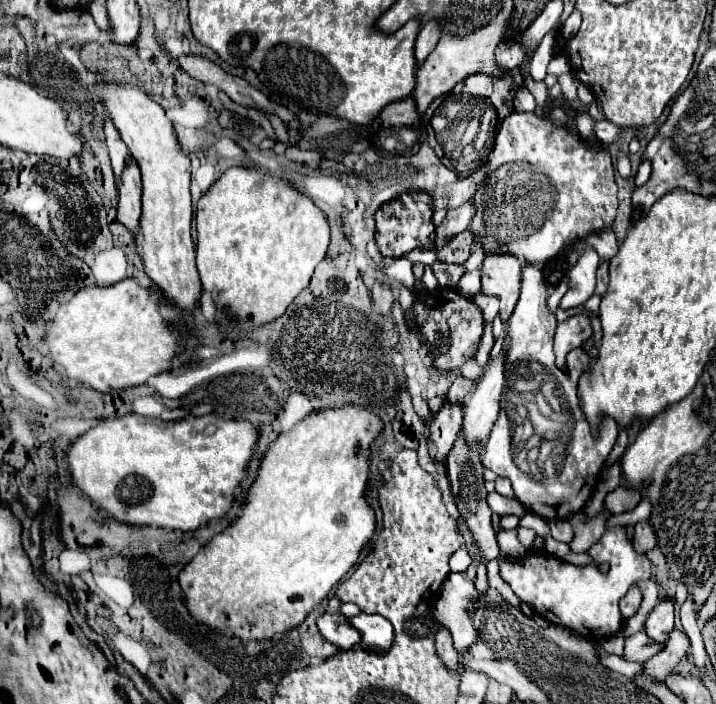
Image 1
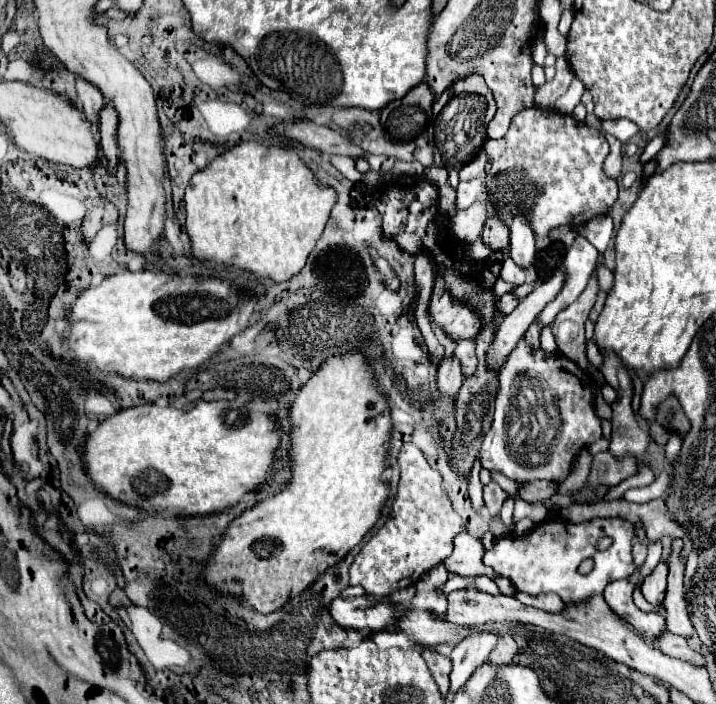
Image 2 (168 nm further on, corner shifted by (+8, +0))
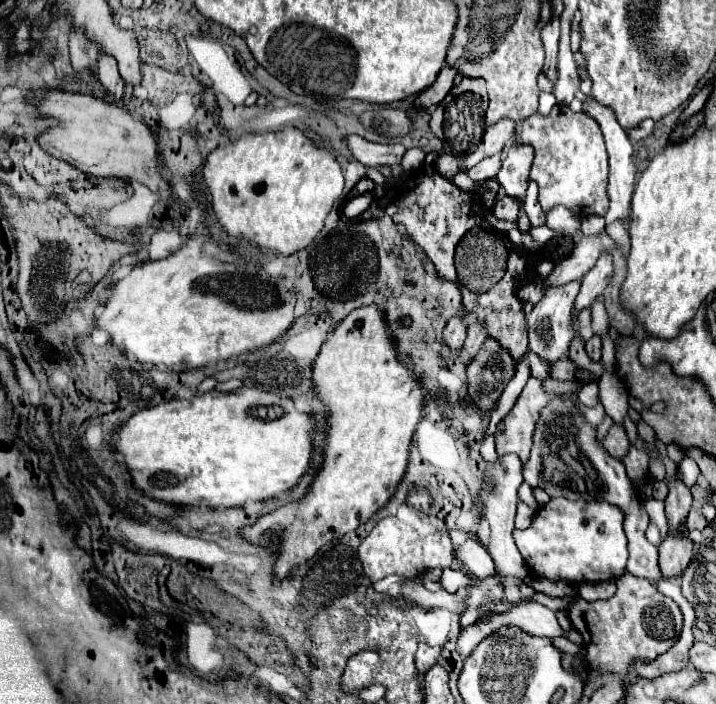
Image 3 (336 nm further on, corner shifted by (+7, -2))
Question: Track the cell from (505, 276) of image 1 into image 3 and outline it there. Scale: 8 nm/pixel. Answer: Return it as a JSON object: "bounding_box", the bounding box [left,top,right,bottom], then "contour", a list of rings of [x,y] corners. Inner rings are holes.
{"bounding_box":[492,196,518,222],"contour":[[[500,196],[492,208],[492,214],[498,220],[506,220],[506,222],[516,222],[518,220],[518,200],[510,200],[508,196]]]}

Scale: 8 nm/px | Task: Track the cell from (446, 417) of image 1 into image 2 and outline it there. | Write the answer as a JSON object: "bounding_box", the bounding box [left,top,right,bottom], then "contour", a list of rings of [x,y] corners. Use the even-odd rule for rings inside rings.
{"bounding_box":[437,356,465,398],"contour":[[[443,356],[441,364],[439,364],[439,372],[437,372],[437,384],[439,384],[441,394],[455,398],[463,380],[465,380],[465,376],[461,374],[461,364],[457,362],[457,358]]]}

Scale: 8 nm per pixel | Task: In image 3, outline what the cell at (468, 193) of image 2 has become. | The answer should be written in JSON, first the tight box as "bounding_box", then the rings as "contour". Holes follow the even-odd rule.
{"bounding_box":[468,154,502,184],"contour":[[[496,154],[496,156],[492,156],[492,158],[484,158],[480,164],[476,164],[474,168],[470,168],[470,170],[468,170],[468,176],[470,176],[476,184],[482,184],[482,182],[486,182],[486,180],[496,178],[500,166],[502,166],[502,156]]]}

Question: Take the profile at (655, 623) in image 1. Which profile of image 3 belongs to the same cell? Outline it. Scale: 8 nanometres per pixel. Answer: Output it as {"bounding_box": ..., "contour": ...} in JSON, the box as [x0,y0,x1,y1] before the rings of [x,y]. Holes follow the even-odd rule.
{"bounding_box":[658,528,692,580],"contour":[[[686,528],[678,532],[678,536],[670,536],[660,544],[658,566],[666,580],[678,578],[684,574],[684,568],[692,560],[692,542],[686,538]]]}

